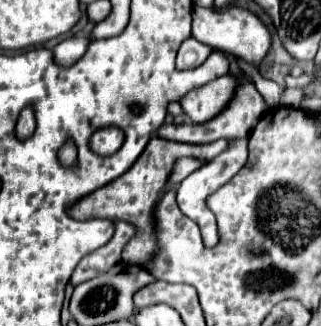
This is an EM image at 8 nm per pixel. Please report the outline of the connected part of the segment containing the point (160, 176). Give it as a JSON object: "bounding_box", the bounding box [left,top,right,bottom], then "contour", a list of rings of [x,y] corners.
{"bounding_box":[68,137,226,263],"contour":[[[152,137],[144,149],[144,153],[138,157],[138,161],[116,181],[104,185],[102,189],[90,193],[88,197],[80,199],[76,205],[72,205],[68,209],[70,217],[78,219],[78,221],[88,221],[88,219],[110,219],[112,223],[116,221],[126,221],[130,225],[134,225],[136,233],[134,237],[126,243],[124,251],[122,251],[122,261],[126,263],[142,263],[146,259],[152,257],[154,253],[154,233],[152,233],[152,209],[158,201],[158,197],[166,191],[166,179],[172,171],[172,165],[178,157],[182,155],[192,155],[192,157],[200,157],[200,159],[214,159],[218,153],[222,153],[226,149],[226,139],[220,141],[212,141],[212,143],[202,143],[202,145],[192,145],[192,143],[178,143],[178,141],[166,141],[160,137]]]}

